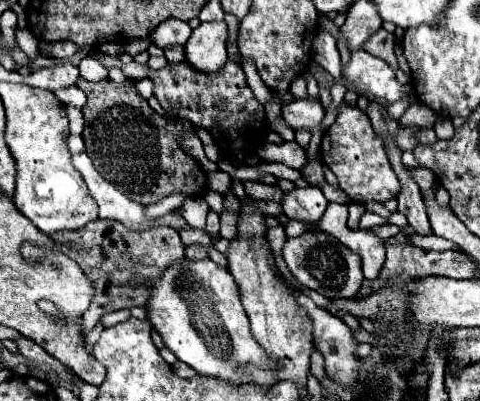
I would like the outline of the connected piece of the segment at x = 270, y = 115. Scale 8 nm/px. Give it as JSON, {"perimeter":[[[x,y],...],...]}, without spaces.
{"perimeter":[[[273,99],[273,101],[265,107],[265,113],[267,113],[267,121],[269,121],[271,129],[273,129],[275,133],[279,133],[281,139],[285,139],[285,141],[295,141],[295,131],[293,131],[293,129],[283,121],[279,101]]]}

